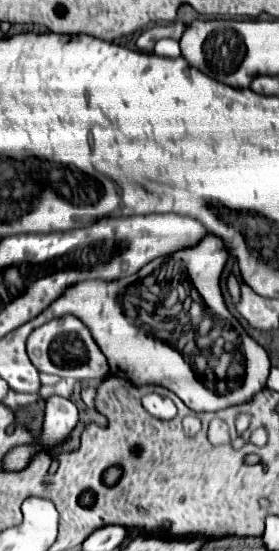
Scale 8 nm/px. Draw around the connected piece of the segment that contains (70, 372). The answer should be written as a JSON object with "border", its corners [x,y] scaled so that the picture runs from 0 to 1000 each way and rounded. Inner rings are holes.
{"border":[[[219,574],[219,577],[197,577],[197,581],[176,581],[161,584],[154,592],[125,595],[104,613],[97,613],[97,646],[111,653],[111,661],[140,672],[140,675],[161,675],[161,679],[197,679],[197,682],[219,682],[219,686],[376,686],[391,682],[391,661],[384,661],[384,650],[369,646],[369,639],[355,635],[355,628],[341,624],[341,617],[326,613],[326,603],[319,595],[276,577],[276,574]]]}

